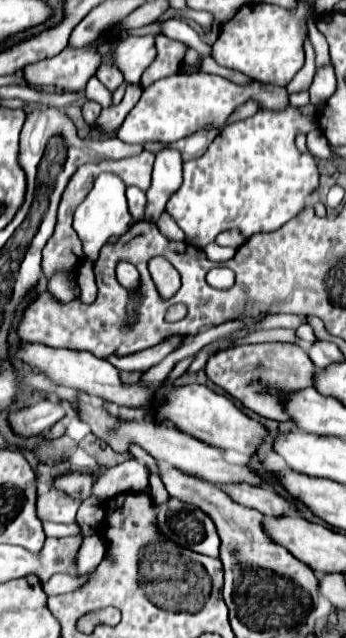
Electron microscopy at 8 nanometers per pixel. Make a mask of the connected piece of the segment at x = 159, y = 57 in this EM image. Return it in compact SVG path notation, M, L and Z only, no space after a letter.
M158 34L156 36L156 50L158 52L156 52L154 62L146 68L146 72L142 74L142 80L140 80L140 84L144 88L160 78L166 78L166 76L172 76L178 72L184 52L186 52L186 44L170 40L164 34Z

